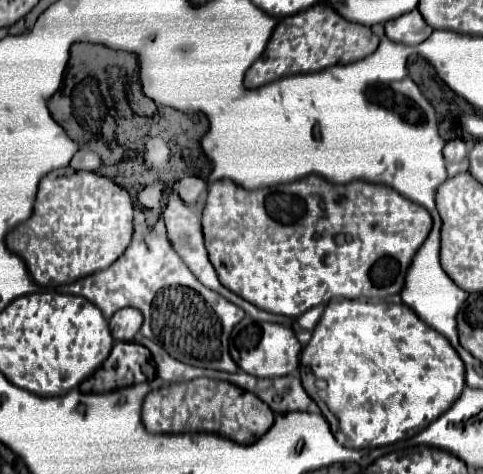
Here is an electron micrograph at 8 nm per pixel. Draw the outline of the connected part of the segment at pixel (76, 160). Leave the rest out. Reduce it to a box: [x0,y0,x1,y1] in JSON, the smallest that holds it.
[70,148,102,170]

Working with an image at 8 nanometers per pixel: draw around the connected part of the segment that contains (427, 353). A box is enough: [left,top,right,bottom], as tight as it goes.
[300,300,464,448]

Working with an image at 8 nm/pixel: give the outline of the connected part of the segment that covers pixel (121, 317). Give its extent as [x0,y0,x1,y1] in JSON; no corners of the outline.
[110,308,142,340]

